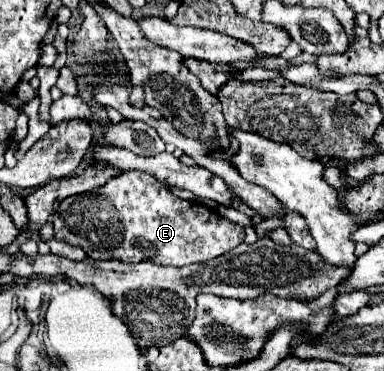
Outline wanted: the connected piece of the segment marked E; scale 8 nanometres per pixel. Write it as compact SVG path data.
M126 171L94 191L66 197L54 211L52 225L54 225L54 239L78 245L86 251L86 255L94 259L118 259L122 263L152 261L156 265L174 265L174 267L184 267L190 263L208 261L218 255L224 255L234 247L238 247L246 237L244 227L230 223L228 219L220 217L214 209L198 201L186 201L172 195L166 187L162 187L162 183L158 183L158 179L154 179L154 175L146 175L144 171Z

